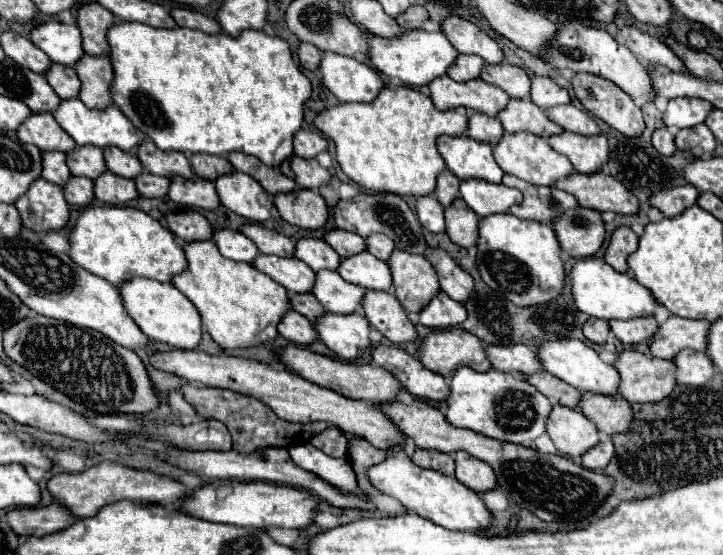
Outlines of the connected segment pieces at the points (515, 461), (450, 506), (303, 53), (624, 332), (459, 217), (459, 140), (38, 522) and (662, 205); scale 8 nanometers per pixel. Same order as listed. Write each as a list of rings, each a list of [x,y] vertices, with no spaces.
[[[400,401],[380,405],[380,409],[396,421],[400,431],[410,437],[416,447],[434,449],[442,453],[456,453],[466,451],[472,457],[478,457],[480,461],[488,463],[496,477],[498,485],[506,489],[510,495],[516,497],[516,503],[528,511],[532,511],[538,519],[546,523],[558,523],[558,521],[584,521],[590,515],[596,513],[598,507],[602,507],[602,501],[608,499],[608,493],[612,493],[616,479],[596,473],[592,469],[584,469],[580,461],[562,457],[562,455],[542,455],[536,453],[536,449],[528,449],[524,445],[512,445],[504,441],[492,441],[490,437],[482,437],[480,433],[472,433],[470,429],[456,429],[454,425],[448,425],[442,411],[436,407],[414,401],[412,405],[404,405]]]
[[[400,447],[388,449],[386,461],[368,469],[368,477],[370,477],[372,485],[376,485],[382,493],[398,499],[408,511],[416,511],[420,517],[426,517],[444,529],[484,531],[494,523],[494,515],[490,513],[490,509],[478,497],[476,491],[462,485],[456,477],[448,477],[448,475],[440,475],[438,471],[432,471],[432,469],[416,467],[408,459],[404,449],[400,449]]]
[[[302,43],[300,49],[298,49],[298,57],[300,57],[300,65],[308,71],[318,71],[320,67],[320,59],[322,59],[322,53],[310,45],[310,43]]]
[[[644,317],[644,319],[634,319],[634,321],[610,321],[610,329],[614,335],[626,343],[626,345],[638,345],[638,343],[648,343],[652,337],[658,333],[658,323],[654,317]]]
[[[458,197],[450,207],[444,209],[444,213],[446,213],[446,233],[452,239],[452,243],[464,249],[476,247],[480,217],[476,217],[476,213],[472,213],[472,209],[464,205],[464,199]]]
[[[448,137],[438,139],[438,151],[444,157],[448,169],[458,179],[480,179],[500,183],[504,171],[496,165],[492,145],[472,141],[470,137]]]
[[[52,503],[48,507],[24,507],[24,509],[12,509],[6,513],[6,521],[10,529],[20,535],[50,535],[56,531],[62,531],[64,527],[70,527],[74,517],[64,511],[62,505]]]
[[[692,185],[664,189],[664,191],[658,191],[652,195],[652,205],[658,207],[666,217],[676,217],[676,215],[684,213],[684,209],[696,205],[698,195],[700,193]]]

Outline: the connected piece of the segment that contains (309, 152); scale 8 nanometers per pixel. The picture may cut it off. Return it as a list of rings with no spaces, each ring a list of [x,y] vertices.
[[[298,131],[294,137],[294,153],[302,159],[316,159],[320,153],[328,151],[328,141],[312,131]]]

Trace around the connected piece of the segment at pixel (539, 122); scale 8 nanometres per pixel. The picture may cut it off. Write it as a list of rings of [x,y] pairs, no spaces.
[[[510,99],[506,109],[500,111],[498,119],[502,121],[502,127],[506,133],[526,131],[544,139],[556,133],[564,133],[564,129],[560,129],[560,125],[550,121],[546,113],[530,99]]]

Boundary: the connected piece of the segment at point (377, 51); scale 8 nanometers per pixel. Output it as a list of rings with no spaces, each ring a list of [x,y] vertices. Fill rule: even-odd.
[[[432,20],[426,21],[418,31],[404,31],[398,39],[382,39],[382,37],[370,35],[368,43],[370,43],[368,55],[372,59],[372,65],[380,73],[392,79],[398,79],[408,87],[422,87],[446,75],[458,57],[454,45],[448,41],[440,24]]]

